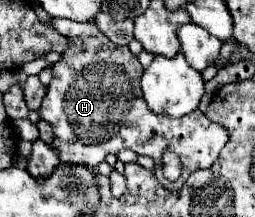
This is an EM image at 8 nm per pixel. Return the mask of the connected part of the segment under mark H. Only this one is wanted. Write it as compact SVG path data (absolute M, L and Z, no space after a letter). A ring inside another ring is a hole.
M52 19L52 25L66 37L72 37L74 45L78 45L78 49L68 49L54 65L52 83L48 85L42 107L38 109L40 117L54 129L54 147L62 163L84 163L96 167L110 153L118 155L122 149L132 149L140 155L150 155L156 161L154 173L158 181L168 191L178 191L190 173L206 169L218 159L228 141L226 129L212 123L200 111L180 119L150 111L140 91L144 67L128 47L114 45L100 33L94 21L74 23L70 19ZM82 45L90 51L90 61L78 61L78 57L74 57L74 53L82 53ZM166 151L174 151L180 157L182 175L176 181L166 179L162 173L162 157Z

